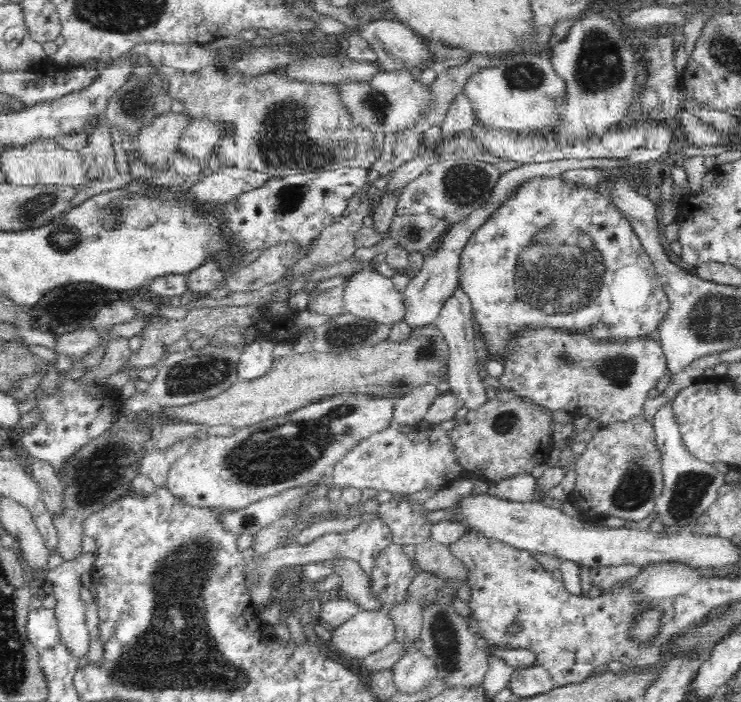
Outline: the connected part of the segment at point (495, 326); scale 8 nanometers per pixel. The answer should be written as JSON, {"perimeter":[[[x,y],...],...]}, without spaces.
{"perimeter":[[[560,176],[532,178],[520,186],[514,196],[504,202],[483,226],[470,236],[460,252],[460,262],[457,268],[459,269],[459,284],[471,298],[476,316],[476,328],[478,328],[480,338],[488,350],[487,363],[490,360],[498,360],[502,364],[511,361],[519,349],[519,346],[515,346],[515,342],[519,341],[524,333],[534,332],[530,328],[556,329],[559,332],[574,333],[574,335],[588,337],[588,340],[592,340],[593,344],[630,344],[637,338],[649,337],[652,332],[659,330],[660,323],[667,317],[668,311],[671,309],[670,299],[659,281],[654,261],[631,222],[616,205],[610,202],[608,197],[594,191],[594,188],[565,181]]]}

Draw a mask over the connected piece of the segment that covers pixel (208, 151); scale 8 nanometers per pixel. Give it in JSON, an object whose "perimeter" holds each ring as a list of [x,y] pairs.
{"perimeter":[[[190,120],[180,132],[176,150],[188,158],[205,163],[212,156],[213,147],[218,138],[220,133],[217,132],[213,122]]]}

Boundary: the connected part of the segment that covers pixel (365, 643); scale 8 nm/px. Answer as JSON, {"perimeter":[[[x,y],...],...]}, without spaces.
{"perimeter":[[[359,610],[337,629],[331,629],[332,642],[342,655],[364,658],[382,650],[397,638],[397,628],[386,611]]]}

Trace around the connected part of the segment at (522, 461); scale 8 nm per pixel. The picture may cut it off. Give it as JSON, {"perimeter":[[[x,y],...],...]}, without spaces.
{"perimeter":[[[498,378],[484,380],[489,399],[459,418],[458,425],[448,432],[456,443],[458,461],[467,475],[478,476],[489,484],[517,474],[530,474],[535,467],[544,464],[551,453],[551,414],[546,408],[534,406],[527,398],[507,391]]]}

